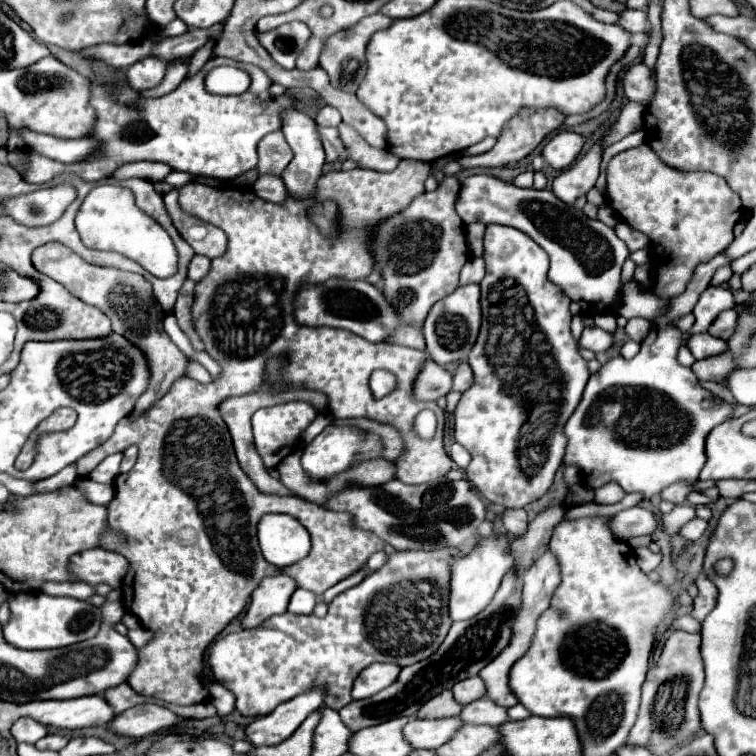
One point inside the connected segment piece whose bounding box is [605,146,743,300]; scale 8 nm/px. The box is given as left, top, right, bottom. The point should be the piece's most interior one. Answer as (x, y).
(691, 215)

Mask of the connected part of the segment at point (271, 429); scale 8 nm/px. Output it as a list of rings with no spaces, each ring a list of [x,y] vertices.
[[[293,402],[293,404],[281,404],[273,408],[263,408],[253,414],[253,436],[255,436],[255,448],[259,456],[263,458],[265,466],[277,466],[287,454],[293,452],[293,446],[299,438],[299,434],[315,420],[317,412],[305,404],[305,402]]]

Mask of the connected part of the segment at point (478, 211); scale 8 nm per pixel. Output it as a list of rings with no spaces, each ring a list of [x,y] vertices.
[[[475,174],[463,180],[455,210],[465,224],[477,220],[483,224],[495,222],[513,226],[531,236],[549,254],[549,280],[561,286],[575,302],[599,304],[599,308],[583,308],[583,312],[595,314],[601,308],[609,308],[615,302],[615,296],[621,292],[621,266],[629,256],[629,250],[617,238],[613,228],[599,220],[587,218],[581,210],[561,200],[557,210],[557,200],[559,198],[551,190],[525,190],[493,176]]]

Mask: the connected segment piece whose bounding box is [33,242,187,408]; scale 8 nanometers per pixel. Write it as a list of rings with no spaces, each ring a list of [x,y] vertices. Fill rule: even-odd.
[[[49,242],[45,246],[39,246],[33,252],[33,266],[41,272],[53,278],[55,282],[63,284],[73,296],[83,300],[85,304],[97,306],[101,312],[109,316],[113,322],[113,330],[121,336],[125,336],[133,346],[137,346],[147,364],[149,364],[149,386],[139,396],[137,408],[149,408],[153,402],[157,402],[163,392],[167,392],[173,384],[173,380],[181,378],[185,374],[185,356],[183,352],[169,340],[167,332],[163,332],[163,310],[155,302],[153,308],[153,290],[151,284],[139,276],[125,270],[109,268],[109,266],[95,266],[79,258],[71,248],[63,246],[61,242]]]

